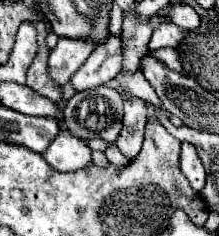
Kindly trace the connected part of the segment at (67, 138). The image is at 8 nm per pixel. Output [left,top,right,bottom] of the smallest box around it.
[42,130,90,172]

